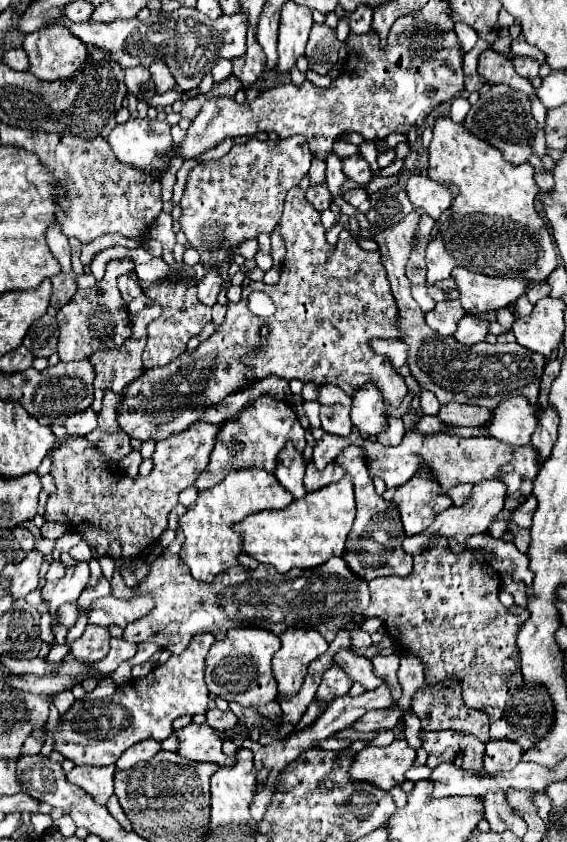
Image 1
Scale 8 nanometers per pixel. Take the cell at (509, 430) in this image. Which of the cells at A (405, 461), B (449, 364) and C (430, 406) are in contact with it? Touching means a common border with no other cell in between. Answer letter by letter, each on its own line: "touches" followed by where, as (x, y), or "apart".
A: touches (508, 443)
B: touches (513, 396)
C: apart

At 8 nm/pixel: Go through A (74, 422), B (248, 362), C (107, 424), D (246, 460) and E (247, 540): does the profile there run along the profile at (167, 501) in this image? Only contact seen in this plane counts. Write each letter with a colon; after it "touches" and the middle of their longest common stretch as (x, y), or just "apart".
A: touches (77, 435)
B: touches (178, 432)
C: touches (98, 448)
D: touches (209, 456)
E: apart

